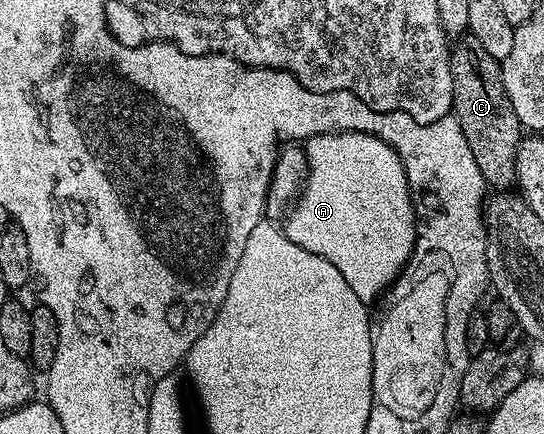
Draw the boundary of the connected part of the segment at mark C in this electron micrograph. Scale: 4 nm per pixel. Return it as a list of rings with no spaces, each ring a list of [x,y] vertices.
[[[467,35],[456,40],[449,49],[453,75],[453,115],[465,131],[465,140],[484,182],[492,190],[507,191],[517,181],[517,151],[525,136],[524,122],[517,115],[503,82],[501,62],[493,58],[481,43]]]

